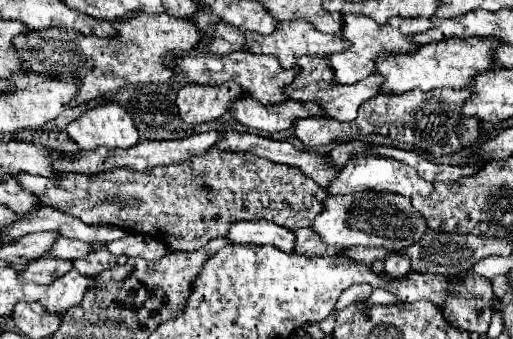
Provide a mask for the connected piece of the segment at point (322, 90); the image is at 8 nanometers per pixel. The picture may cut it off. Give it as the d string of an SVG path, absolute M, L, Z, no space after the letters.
M301 57L299 69L301 69L301 73L297 73L297 77L289 85L289 89L285 89L285 95L289 95L289 99L295 99L295 101L315 101L321 107L321 115L327 115L337 121L353 121L357 117L359 105L363 101L375 97L379 93L379 85L381 85L379 75L369 75L367 79L353 83L353 85L335 85L333 71L329 69L329 65L325 63L323 57Z

